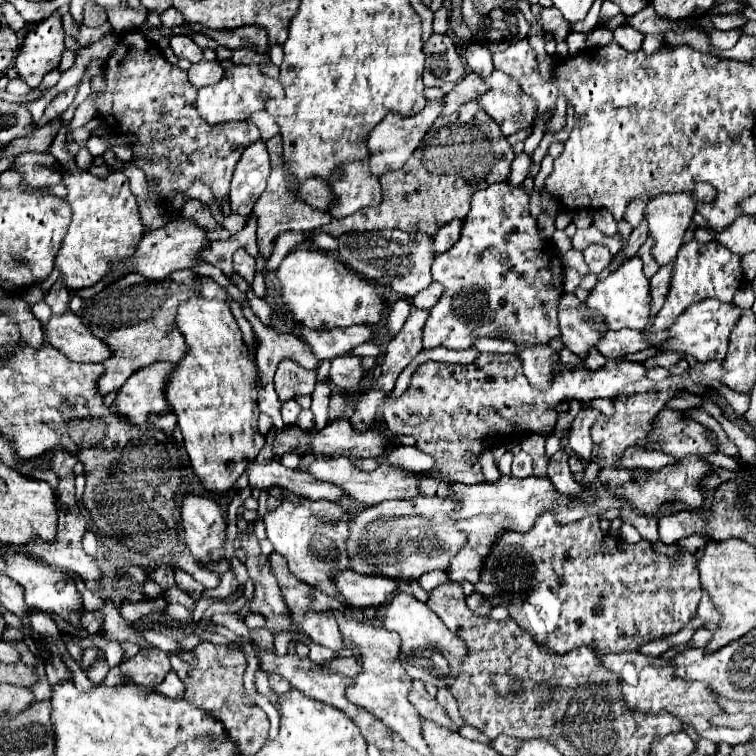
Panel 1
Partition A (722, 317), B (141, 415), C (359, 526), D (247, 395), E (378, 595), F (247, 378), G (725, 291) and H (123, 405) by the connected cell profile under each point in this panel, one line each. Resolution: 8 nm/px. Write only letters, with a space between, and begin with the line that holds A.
A
B H
C
D F
E
G

